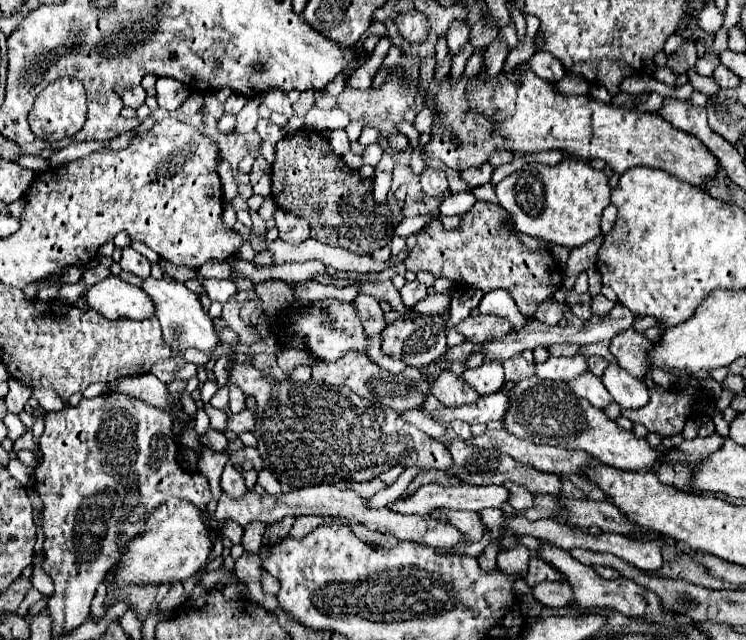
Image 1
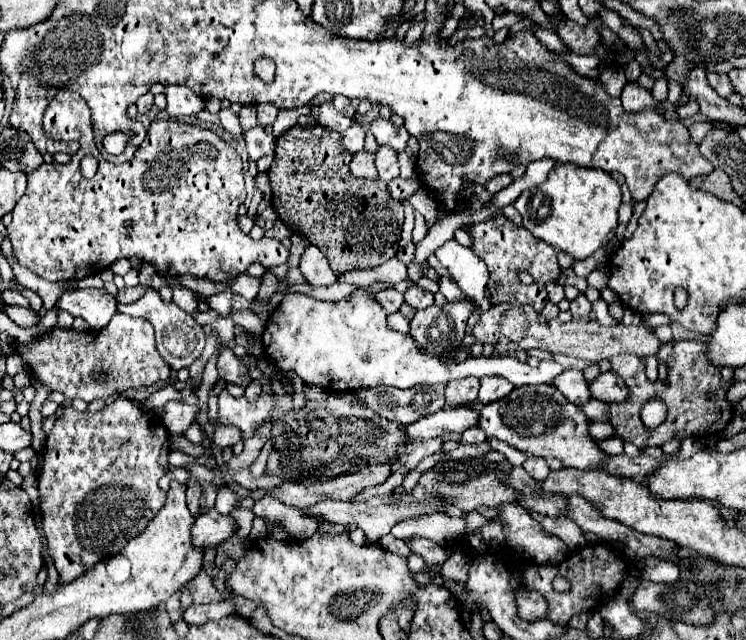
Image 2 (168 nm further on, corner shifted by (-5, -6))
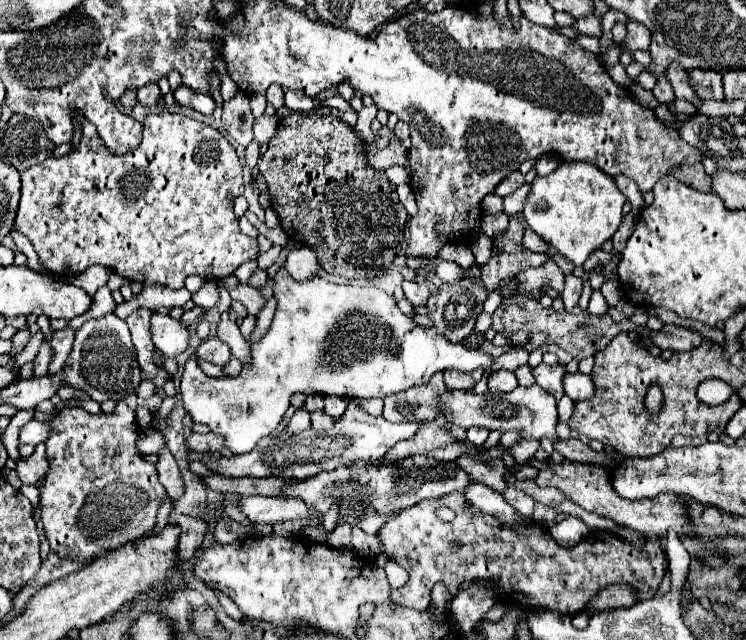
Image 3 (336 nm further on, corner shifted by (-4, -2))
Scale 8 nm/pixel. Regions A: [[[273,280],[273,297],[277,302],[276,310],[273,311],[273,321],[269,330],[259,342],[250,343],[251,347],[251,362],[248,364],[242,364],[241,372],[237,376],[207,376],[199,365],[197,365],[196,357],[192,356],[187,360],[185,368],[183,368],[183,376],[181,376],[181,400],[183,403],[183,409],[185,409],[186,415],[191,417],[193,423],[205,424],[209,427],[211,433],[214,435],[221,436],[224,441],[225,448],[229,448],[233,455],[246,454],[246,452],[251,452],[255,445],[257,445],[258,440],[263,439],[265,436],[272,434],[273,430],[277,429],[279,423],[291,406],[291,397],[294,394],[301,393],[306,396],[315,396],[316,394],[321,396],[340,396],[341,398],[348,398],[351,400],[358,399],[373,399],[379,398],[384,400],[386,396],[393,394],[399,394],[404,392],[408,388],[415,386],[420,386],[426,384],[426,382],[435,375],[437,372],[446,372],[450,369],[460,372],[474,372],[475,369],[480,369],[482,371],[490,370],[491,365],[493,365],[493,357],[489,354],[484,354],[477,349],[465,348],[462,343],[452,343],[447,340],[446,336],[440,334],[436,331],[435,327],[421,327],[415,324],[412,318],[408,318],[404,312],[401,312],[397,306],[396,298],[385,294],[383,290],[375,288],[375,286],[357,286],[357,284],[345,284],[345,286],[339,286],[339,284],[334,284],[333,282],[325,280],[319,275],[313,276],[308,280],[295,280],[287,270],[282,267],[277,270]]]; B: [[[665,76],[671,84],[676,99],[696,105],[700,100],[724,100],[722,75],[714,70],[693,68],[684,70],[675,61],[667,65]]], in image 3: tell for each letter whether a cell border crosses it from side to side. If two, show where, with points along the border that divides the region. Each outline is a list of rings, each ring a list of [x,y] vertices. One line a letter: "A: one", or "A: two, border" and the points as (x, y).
A: one
B: two, border (687, 70), (686, 74), (689, 85), (700, 99)

